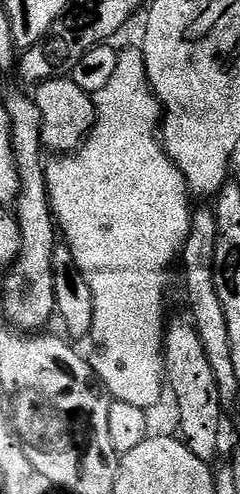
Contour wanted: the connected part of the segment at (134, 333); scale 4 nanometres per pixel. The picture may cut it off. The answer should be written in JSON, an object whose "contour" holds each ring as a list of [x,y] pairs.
{"contour":[[[142,50],[119,51],[117,61],[117,73],[113,73],[113,78],[105,89],[101,89],[94,95],[95,101],[95,125],[91,128],[91,134],[87,136],[82,147],[78,151],[60,154],[58,157],[46,164],[47,173],[47,197],[51,200],[51,213],[55,217],[58,230],[65,238],[66,247],[73,253],[81,273],[85,273],[85,281],[89,281],[89,289],[93,289],[93,325],[89,342],[91,342],[91,355],[89,362],[95,378],[107,388],[108,395],[112,400],[120,399],[129,401],[129,405],[137,405],[144,409],[151,409],[151,406],[159,399],[159,394],[165,391],[165,362],[163,360],[163,340],[167,337],[167,325],[169,314],[167,315],[167,286],[171,283],[171,262],[180,258],[186,239],[189,237],[193,204],[191,205],[187,182],[185,177],[177,169],[177,165],[167,156],[166,149],[163,148],[161,138],[161,120],[165,114],[159,106],[159,98],[155,96],[155,90],[151,87],[151,82],[145,69]]]}

